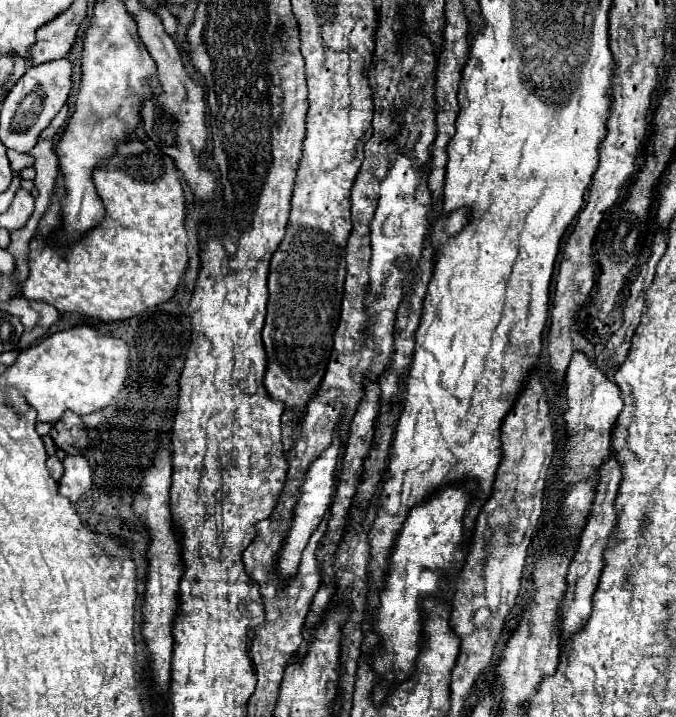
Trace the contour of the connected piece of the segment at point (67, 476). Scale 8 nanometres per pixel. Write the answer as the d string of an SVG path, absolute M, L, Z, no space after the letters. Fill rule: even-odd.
M68 455L62 461L64 475L60 479L60 495L66 495L72 505L92 487L92 471L88 461L82 455Z

